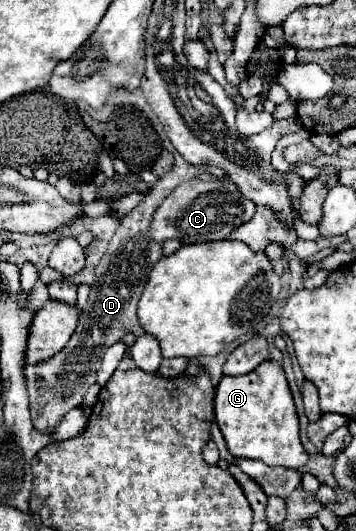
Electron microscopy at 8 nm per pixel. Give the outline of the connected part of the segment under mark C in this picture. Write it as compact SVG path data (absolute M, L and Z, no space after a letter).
M227 176L213 178L209 182L189 180L179 184L155 210L155 216L151 218L151 240L159 240L159 244L173 238L179 238L183 244L225 240L241 224L249 222L253 212L255 204L247 200Z

